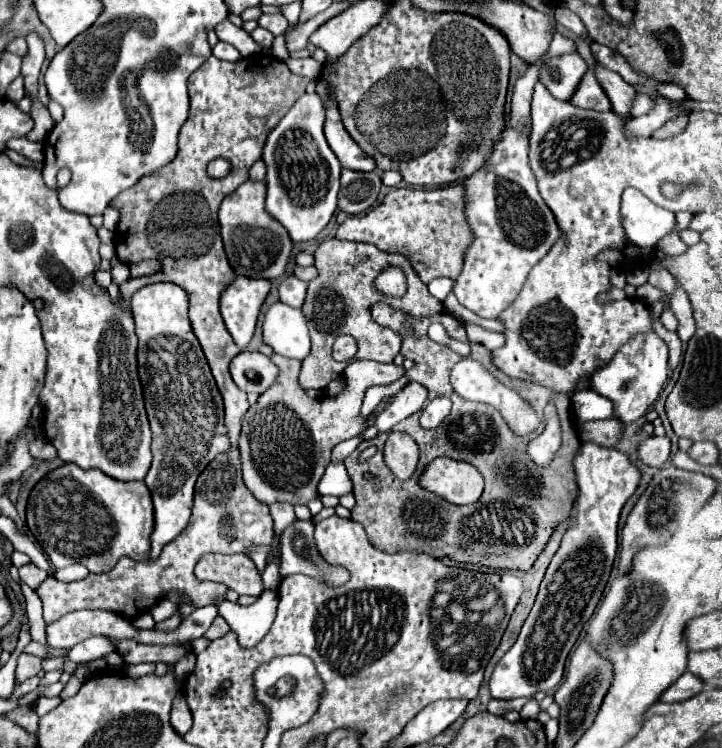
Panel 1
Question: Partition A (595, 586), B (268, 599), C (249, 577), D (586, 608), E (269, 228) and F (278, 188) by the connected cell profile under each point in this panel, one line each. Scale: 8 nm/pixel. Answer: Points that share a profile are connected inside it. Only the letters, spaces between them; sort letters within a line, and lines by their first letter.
A D
B
C
E
F

